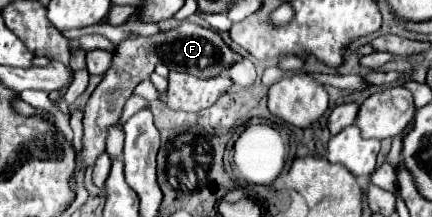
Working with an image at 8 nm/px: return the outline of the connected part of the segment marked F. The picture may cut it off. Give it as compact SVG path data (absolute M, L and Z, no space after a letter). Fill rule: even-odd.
M183 22L183 24L179 24L179 26L171 28L171 30L163 30L163 32L157 32L153 36L131 36L131 38L125 38L121 44L117 44L117 52L113 54L113 66L103 76L103 82L97 86L97 90L93 92L93 96L89 98L87 108L85 108L85 118L83 118L83 128L85 128L85 134L83 134L83 160L85 160L85 164L87 166L95 164L95 160L105 152L105 138L107 138L109 128L119 122L127 98L133 94L135 86L141 80L147 80L149 78L149 74L153 72L153 68L157 64L165 64L165 66L169 66L169 70L175 70L175 72L181 70L181 72L187 72L187 74L193 74L193 76L199 76L199 78L213 78L213 76L227 74L227 68L235 60L241 60L241 56L237 52L233 52L219 38L219 34L215 34L213 30L203 28L199 24L193 24L193 22Z

